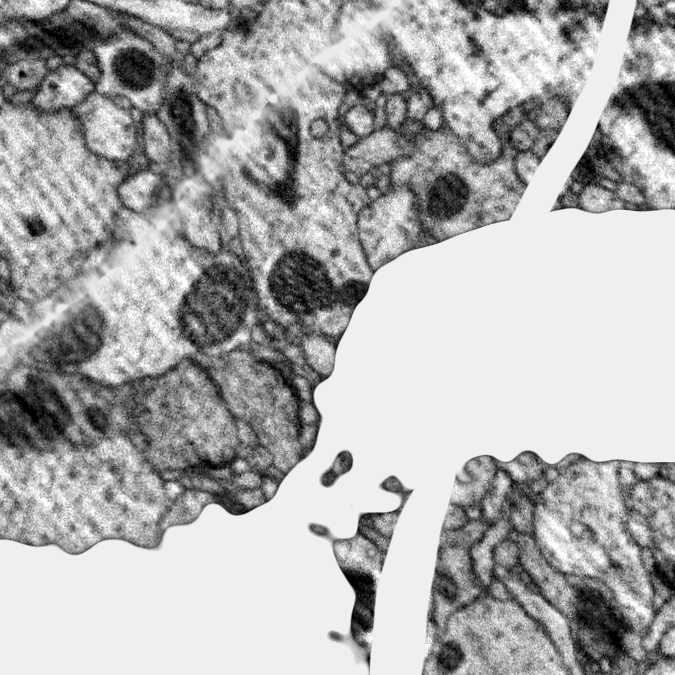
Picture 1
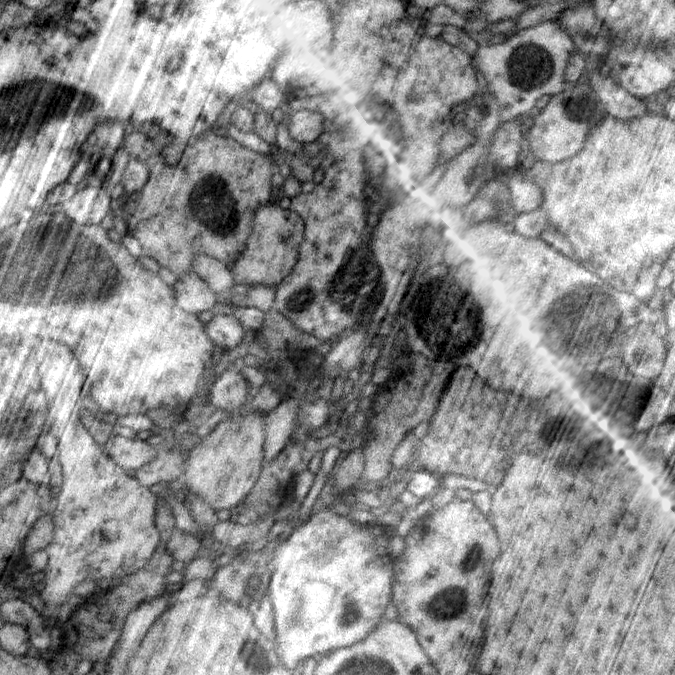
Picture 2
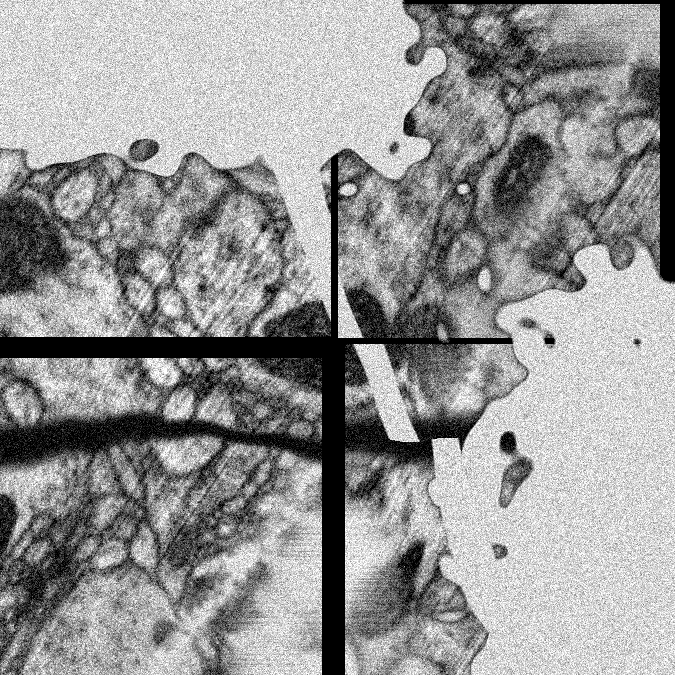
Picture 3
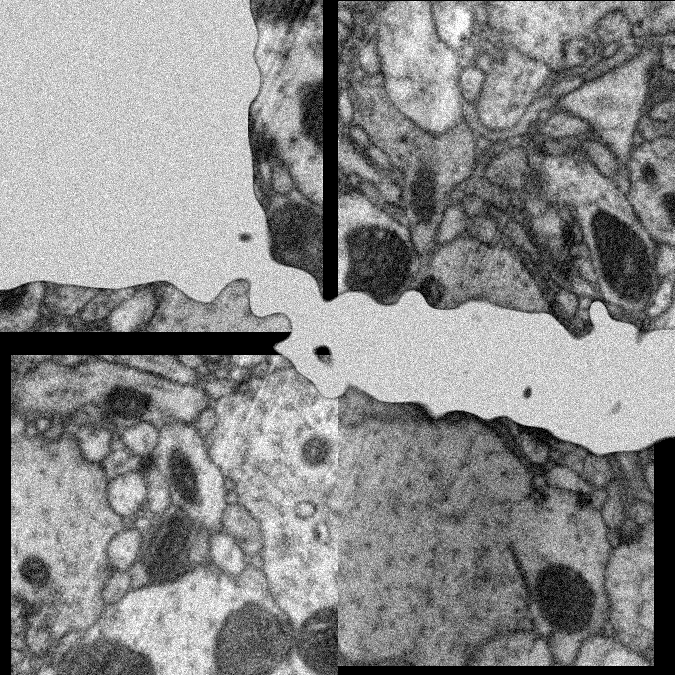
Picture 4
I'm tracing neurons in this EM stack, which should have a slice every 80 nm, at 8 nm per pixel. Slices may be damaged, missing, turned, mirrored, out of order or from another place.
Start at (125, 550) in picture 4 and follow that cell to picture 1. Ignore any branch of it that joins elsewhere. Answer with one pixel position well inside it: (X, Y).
(134, 192)

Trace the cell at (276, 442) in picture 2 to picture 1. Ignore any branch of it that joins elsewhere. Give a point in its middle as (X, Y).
(322, 360)

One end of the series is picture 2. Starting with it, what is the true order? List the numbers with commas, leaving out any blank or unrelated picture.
2, 1, 3, 4

